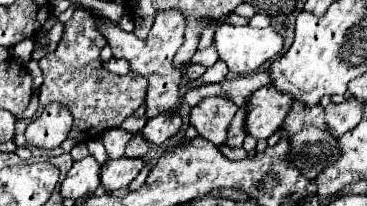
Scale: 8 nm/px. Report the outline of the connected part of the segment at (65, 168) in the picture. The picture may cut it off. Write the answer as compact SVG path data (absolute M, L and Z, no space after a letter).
M61 154L61 156L53 156L53 158L47 158L47 160L51 160L57 168L59 168L59 184L61 184L61 180L65 178L65 174L69 172L69 168L71 168L71 154Z

